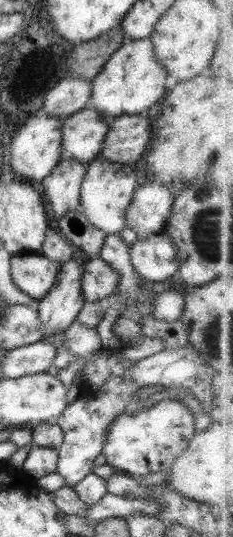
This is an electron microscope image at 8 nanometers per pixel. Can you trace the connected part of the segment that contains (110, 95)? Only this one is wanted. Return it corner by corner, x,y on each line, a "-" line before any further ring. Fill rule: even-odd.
149,37
126,39
109,58
99,74
91,82
90,98
85,108
91,108
102,116
115,118
120,115
143,115
162,96
166,73
153,54
154,45

